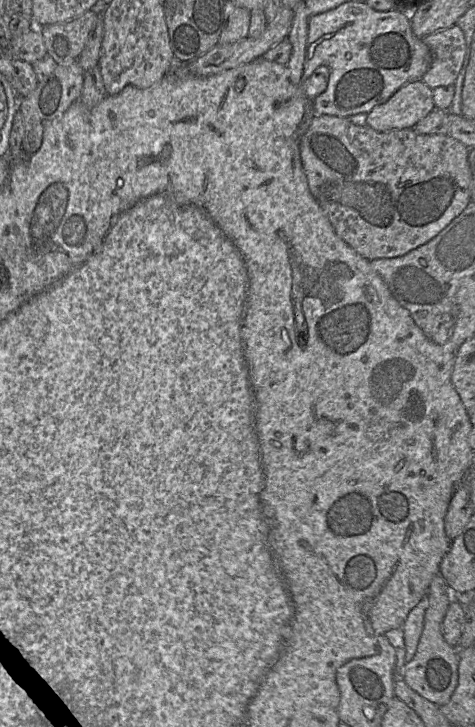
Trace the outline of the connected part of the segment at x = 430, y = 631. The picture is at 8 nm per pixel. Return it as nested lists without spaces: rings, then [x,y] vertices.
[[[441,573],[435,575],[427,591],[429,606],[425,612],[424,628],[417,652],[404,667],[404,679],[408,686],[428,701],[443,706],[447,704],[458,684],[458,648],[450,646],[443,638],[442,623],[453,593]]]

